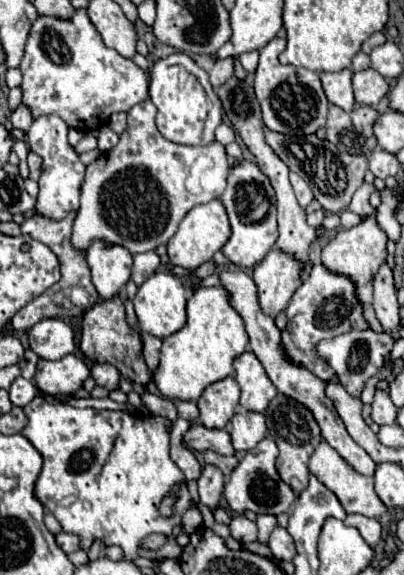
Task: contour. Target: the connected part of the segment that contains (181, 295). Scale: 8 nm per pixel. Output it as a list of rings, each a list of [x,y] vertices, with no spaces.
[[[170,272],[152,274],[134,296],[134,310],[142,332],[148,332],[156,338],[166,338],[178,332],[186,324],[186,290],[178,276]]]

